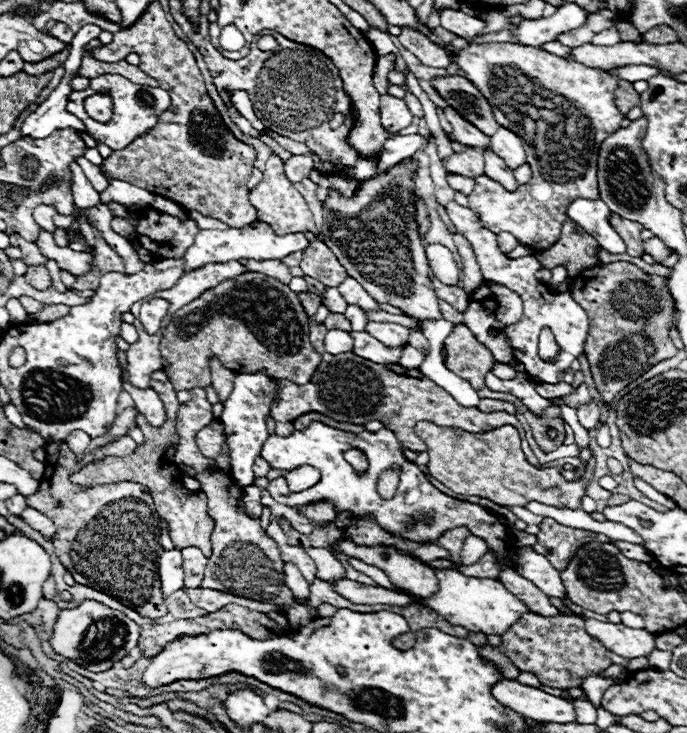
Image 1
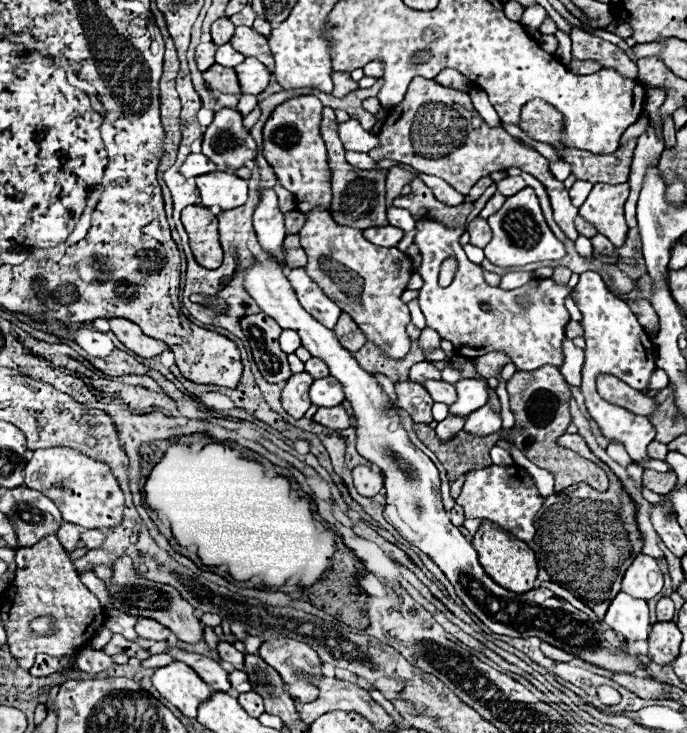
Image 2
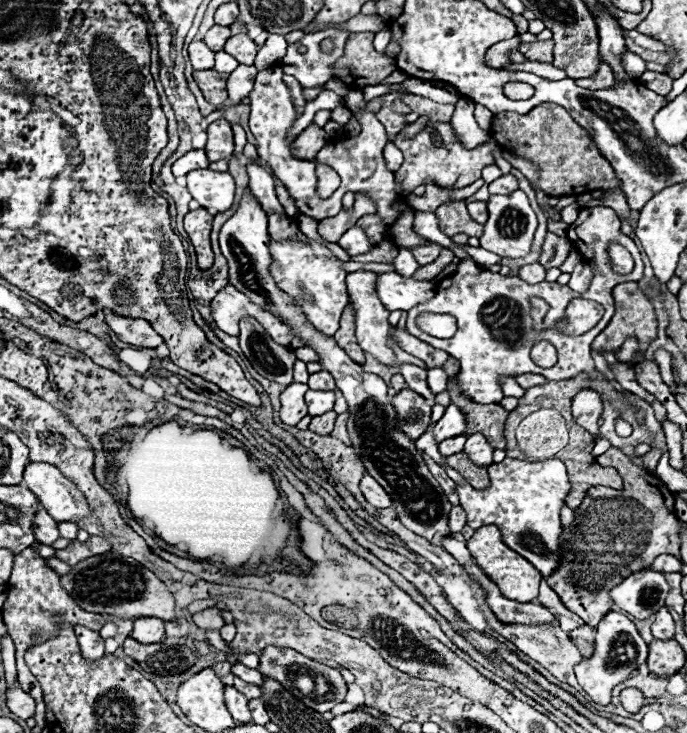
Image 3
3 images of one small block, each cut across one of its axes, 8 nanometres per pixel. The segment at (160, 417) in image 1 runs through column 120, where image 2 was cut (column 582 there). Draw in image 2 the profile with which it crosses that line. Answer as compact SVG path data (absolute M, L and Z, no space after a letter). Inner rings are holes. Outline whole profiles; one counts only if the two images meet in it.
M566 338L564 342L564 364L560 368L562 376L566 378L568 384L580 388L582 384L582 366L584 366L584 350L576 348L572 340Z

